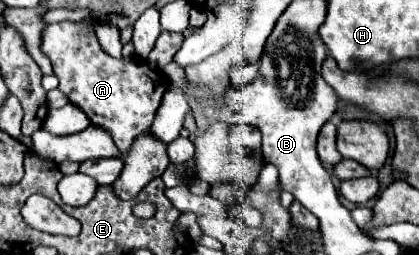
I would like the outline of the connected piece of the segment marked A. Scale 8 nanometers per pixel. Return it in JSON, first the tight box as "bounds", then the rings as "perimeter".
{"bounds":[42,21,168,157],"perimeter":[[[72,21],[46,25],[42,31],[42,51],[52,63],[54,75],[60,81],[60,91],[64,91],[94,125],[104,127],[104,131],[112,135],[116,147],[120,147],[120,155],[126,157],[134,137],[152,125],[154,113],[168,89],[166,75],[162,71],[152,71],[148,63],[140,59],[110,57],[102,51],[92,31]]]}

